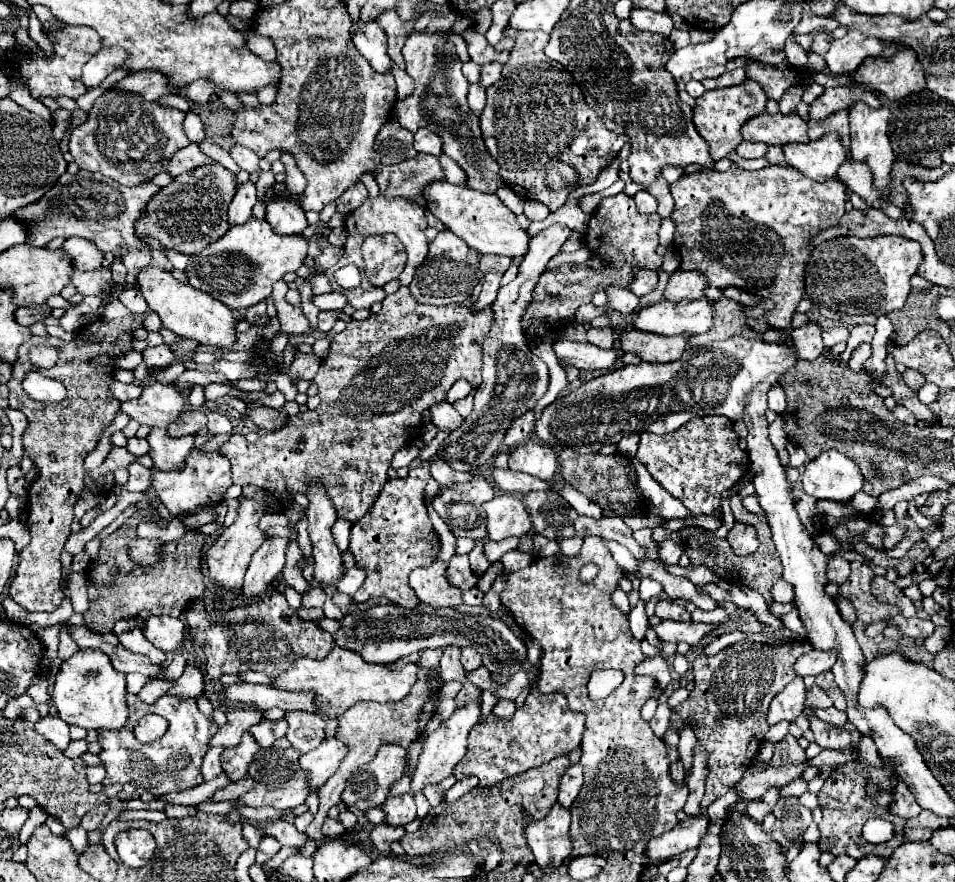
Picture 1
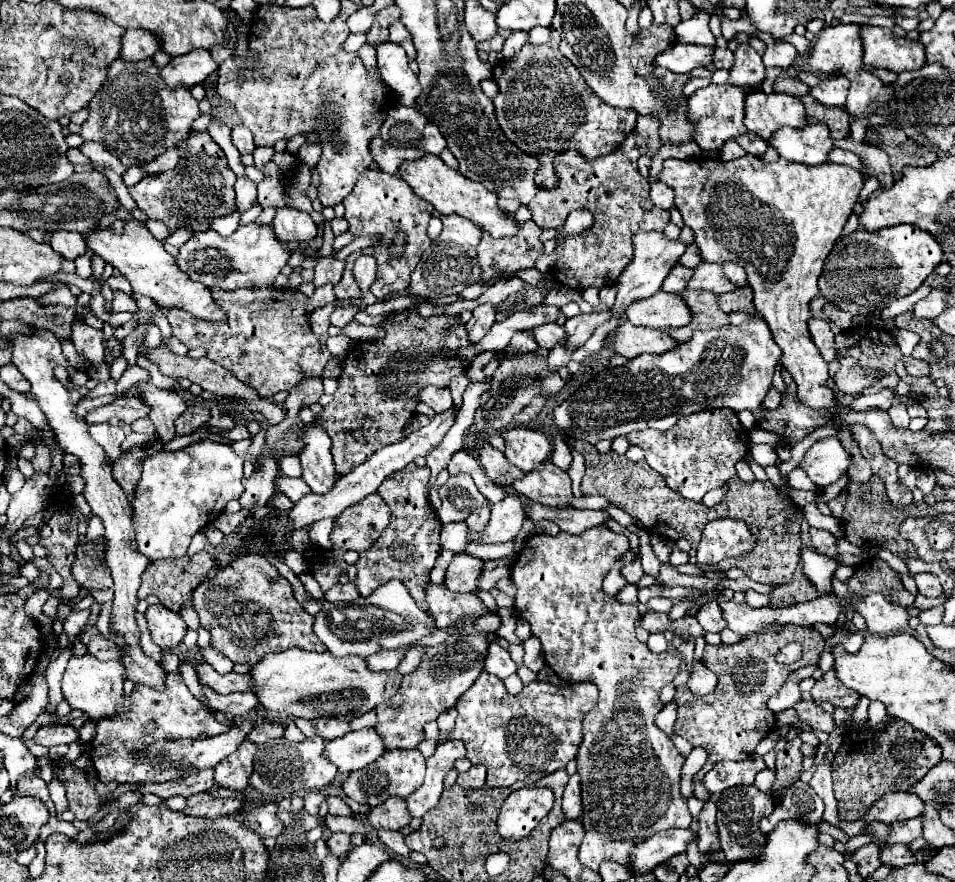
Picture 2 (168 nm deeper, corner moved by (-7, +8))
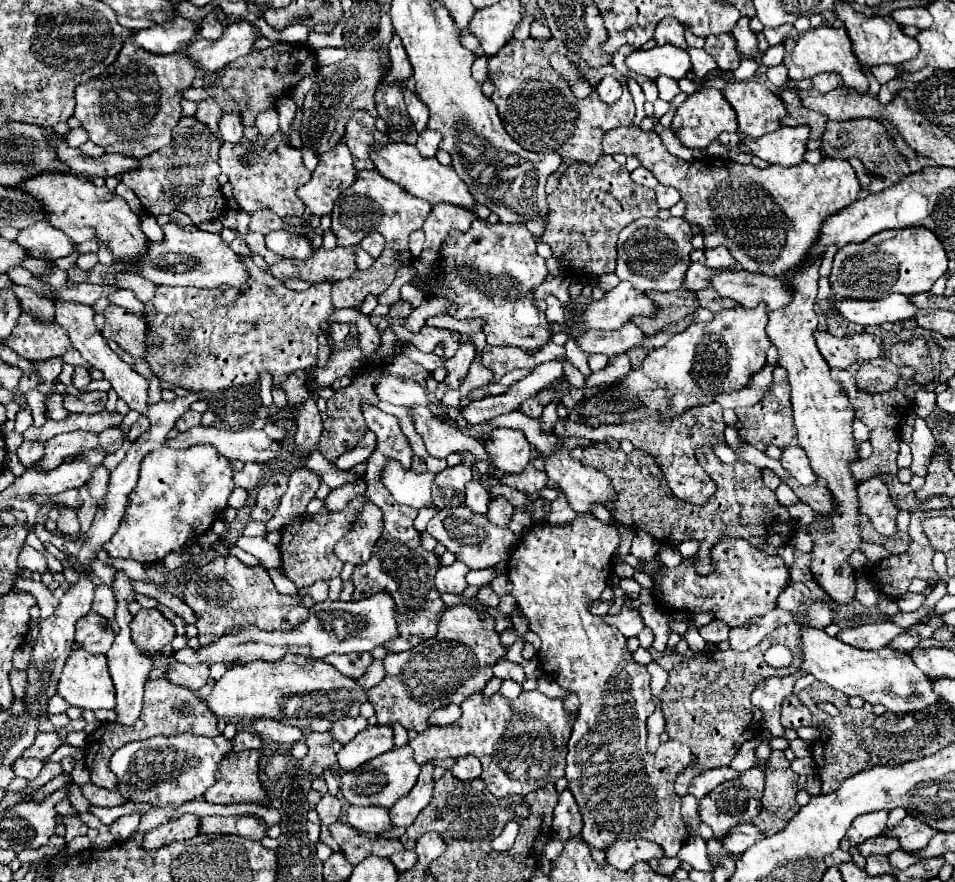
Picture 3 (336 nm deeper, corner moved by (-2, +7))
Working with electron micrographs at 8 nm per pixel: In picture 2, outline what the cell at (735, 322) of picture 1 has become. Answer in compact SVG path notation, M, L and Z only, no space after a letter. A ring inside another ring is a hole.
M684 290L680 294L686 300L686 304L692 308L694 318L684 328L668 330L668 334L674 340L686 342L686 340L690 340L690 336L696 330L718 330L718 328L724 328L724 326L730 324L728 314L720 310L718 296L714 292L706 292L706 290Z

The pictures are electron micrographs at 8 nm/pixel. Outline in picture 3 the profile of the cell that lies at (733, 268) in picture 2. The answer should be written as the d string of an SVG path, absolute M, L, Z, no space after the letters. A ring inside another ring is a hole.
M723 245L713 247L713 249L707 249L705 255L707 255L707 263L705 263L707 267L729 267L729 265L733 267L735 265L729 249L725 249Z

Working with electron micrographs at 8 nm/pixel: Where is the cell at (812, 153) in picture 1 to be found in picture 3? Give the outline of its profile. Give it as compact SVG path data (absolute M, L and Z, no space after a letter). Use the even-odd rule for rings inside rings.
M779 127L777 131L767 133L759 139L745 137L745 141L741 141L741 149L767 163L791 167L803 161L803 155L807 151L805 149L807 139L809 139L807 127Z

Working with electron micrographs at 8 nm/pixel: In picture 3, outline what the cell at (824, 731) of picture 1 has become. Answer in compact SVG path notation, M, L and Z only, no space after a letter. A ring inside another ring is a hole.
M789 695L781 705L781 725L785 729L799 729L811 725L813 715L809 709L797 699L797 695Z

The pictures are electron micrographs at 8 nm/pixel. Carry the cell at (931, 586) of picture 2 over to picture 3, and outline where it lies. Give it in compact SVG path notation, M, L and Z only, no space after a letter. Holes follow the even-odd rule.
M905 593L897 599L897 605L901 611L917 611L921 607L923 599L925 599L925 595L921 595L921 593L919 595L917 593Z

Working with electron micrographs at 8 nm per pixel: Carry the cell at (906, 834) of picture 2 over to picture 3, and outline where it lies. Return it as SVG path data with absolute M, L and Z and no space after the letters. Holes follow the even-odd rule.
M879 835L879 837L873 837L873 839L865 841L865 843L861 843L857 849L859 849L859 853L863 857L869 857L869 855L889 855L889 853L899 849L899 843L897 843L897 839Z

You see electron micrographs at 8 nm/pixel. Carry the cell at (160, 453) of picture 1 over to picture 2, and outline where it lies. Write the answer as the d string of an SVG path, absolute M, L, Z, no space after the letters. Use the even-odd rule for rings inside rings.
M144 384L142 388L142 400L152 408L148 418L156 426L156 434L160 436L162 442L170 442L176 432L174 432L174 420L186 410L186 402L178 392L172 390L162 390L156 388L154 384Z

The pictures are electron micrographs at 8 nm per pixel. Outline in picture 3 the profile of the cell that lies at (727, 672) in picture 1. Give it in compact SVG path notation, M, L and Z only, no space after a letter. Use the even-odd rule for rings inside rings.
M799 623L783 625L775 629L775 641L763 639L757 647L745 653L733 653L733 649L697 653L669 671L667 685L659 693L661 711L665 717L665 733L669 735L669 739L687 745L691 749L691 755L695 757L695 769L685 769L675 779L675 791L679 793L679 797L687 795L689 783L695 775L709 771L713 767L729 765L731 759L737 755L739 747L761 733L761 711L751 705L751 693L763 679L799 671L801 665L799 635L801 635ZM773 643L783 643L785 647L791 649L793 653L791 667L775 669L763 661L763 653Z

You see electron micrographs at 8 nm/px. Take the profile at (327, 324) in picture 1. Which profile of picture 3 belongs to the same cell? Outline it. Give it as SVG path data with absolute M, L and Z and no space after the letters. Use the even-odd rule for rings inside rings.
M333 323L331 325L331 339L333 341L341 343L341 341L347 339L347 335L349 335L349 325L347 323Z

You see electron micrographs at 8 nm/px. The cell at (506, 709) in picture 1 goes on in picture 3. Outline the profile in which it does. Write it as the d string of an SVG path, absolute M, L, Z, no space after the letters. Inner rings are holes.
M503 681L503 685L501 685L501 695L503 697L507 697L507 699L515 699L519 693L523 691L523 687L521 685L517 685L515 681Z

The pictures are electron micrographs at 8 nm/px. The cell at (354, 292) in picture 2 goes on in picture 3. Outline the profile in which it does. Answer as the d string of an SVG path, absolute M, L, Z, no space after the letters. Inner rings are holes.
M377 169L357 173L355 183L345 189L345 193L341 193L341 199L335 201L335 207L331 211L331 231L337 237L337 245L351 245L351 239L363 239L365 235L369 235L369 231L375 231L385 237L385 249L371 265L371 269L357 271L333 285L333 305L337 309L355 307L365 299L367 293L381 295L393 283L395 271L401 265L411 265L413 257L409 253L409 235L415 229L421 229L429 211L431 205L427 201L413 197L411 193L401 189L401 185L385 179Z

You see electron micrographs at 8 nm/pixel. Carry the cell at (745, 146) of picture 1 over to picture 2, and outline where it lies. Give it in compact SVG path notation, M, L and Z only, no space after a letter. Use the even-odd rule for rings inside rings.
M746 132L746 134L738 136L736 142L738 142L746 152L750 152L750 154L754 154L754 156L762 156L762 154L766 152L766 146L768 146L768 144L766 144L758 134L754 134L754 132Z

